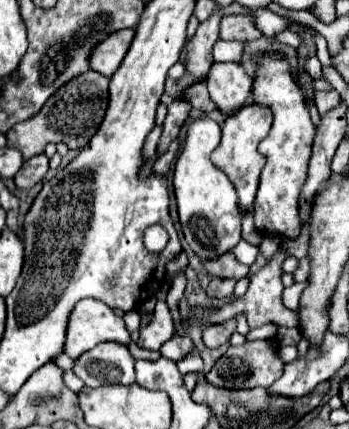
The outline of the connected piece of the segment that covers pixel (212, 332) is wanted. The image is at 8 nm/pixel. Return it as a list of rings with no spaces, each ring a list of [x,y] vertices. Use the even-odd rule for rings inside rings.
[[[235,319],[223,323],[223,325],[209,325],[205,327],[203,331],[203,343],[209,347],[209,349],[217,349],[221,345],[225,345],[231,337],[231,333],[235,331]]]

